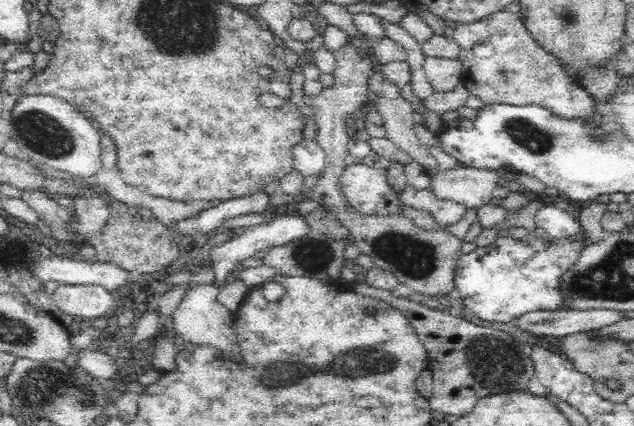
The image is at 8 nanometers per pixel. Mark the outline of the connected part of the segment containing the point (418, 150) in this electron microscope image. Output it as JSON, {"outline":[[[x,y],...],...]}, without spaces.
{"outline":[[[373,97],[372,106],[382,117],[387,139],[413,156],[417,163],[420,163],[430,172],[438,169],[437,160],[418,142],[413,129],[415,109],[410,101],[401,97],[394,99],[391,97]]]}

